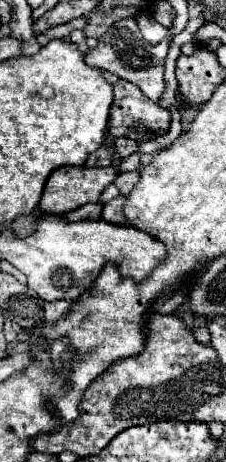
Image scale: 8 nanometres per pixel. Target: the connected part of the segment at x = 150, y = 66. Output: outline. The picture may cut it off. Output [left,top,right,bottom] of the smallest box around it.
[84,17,170,101]

